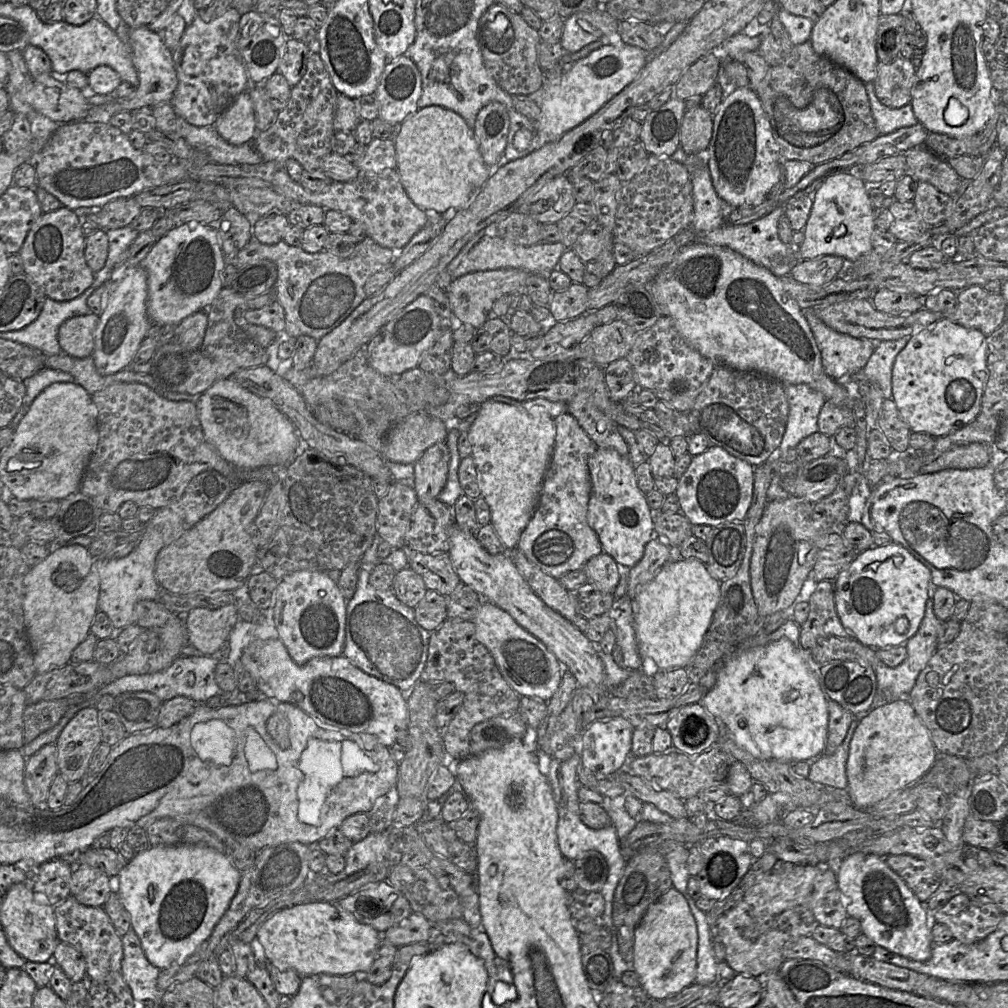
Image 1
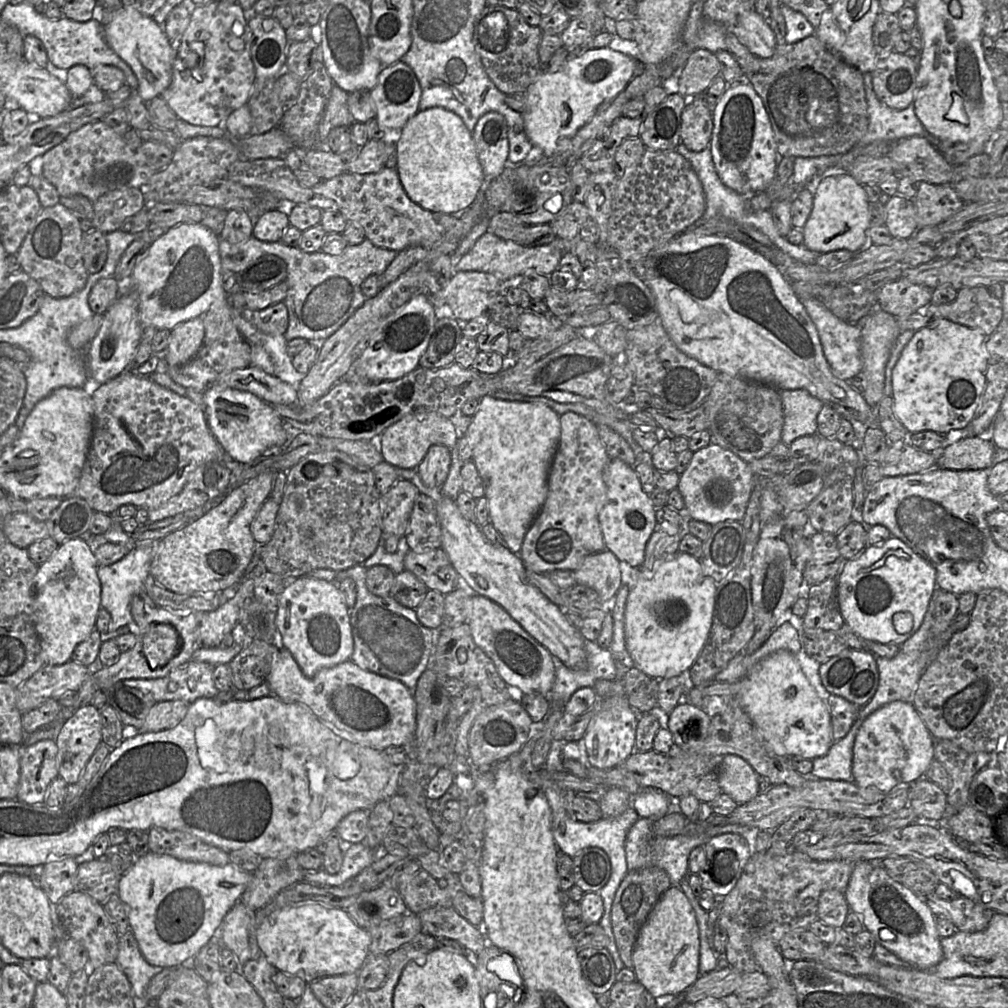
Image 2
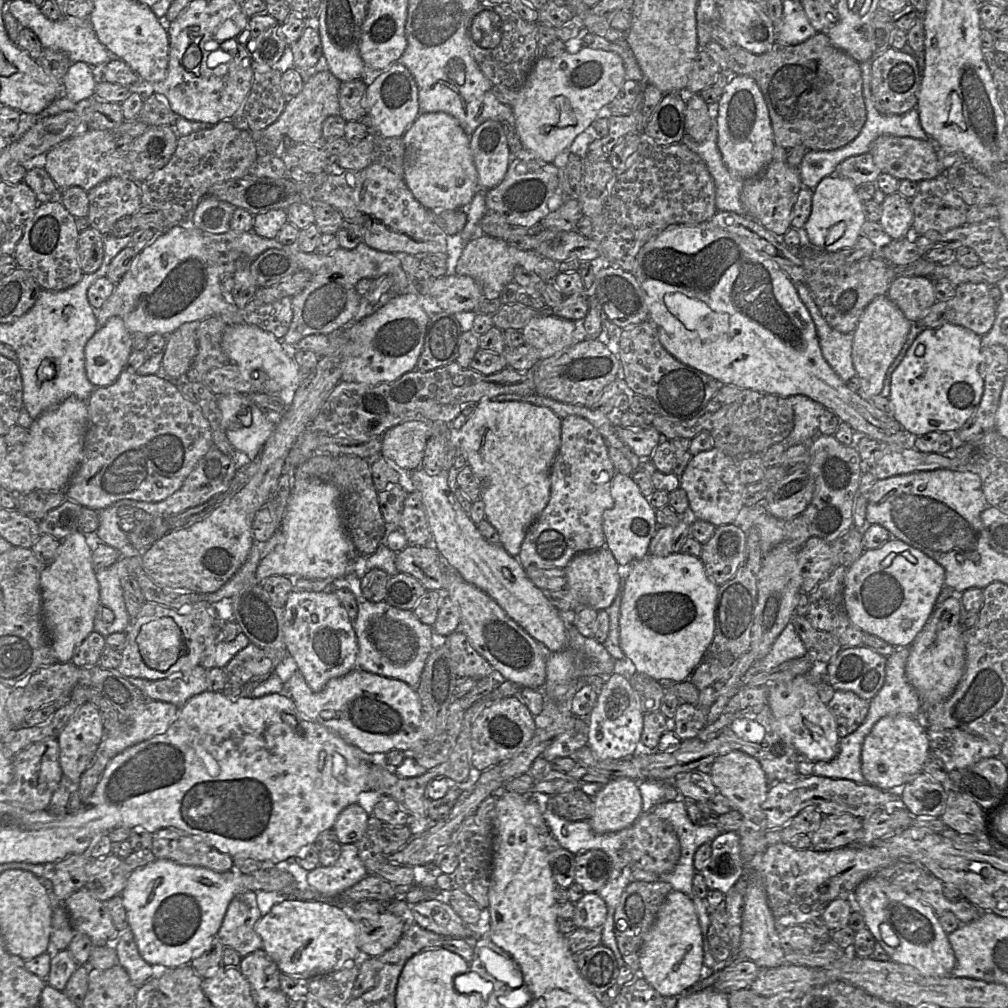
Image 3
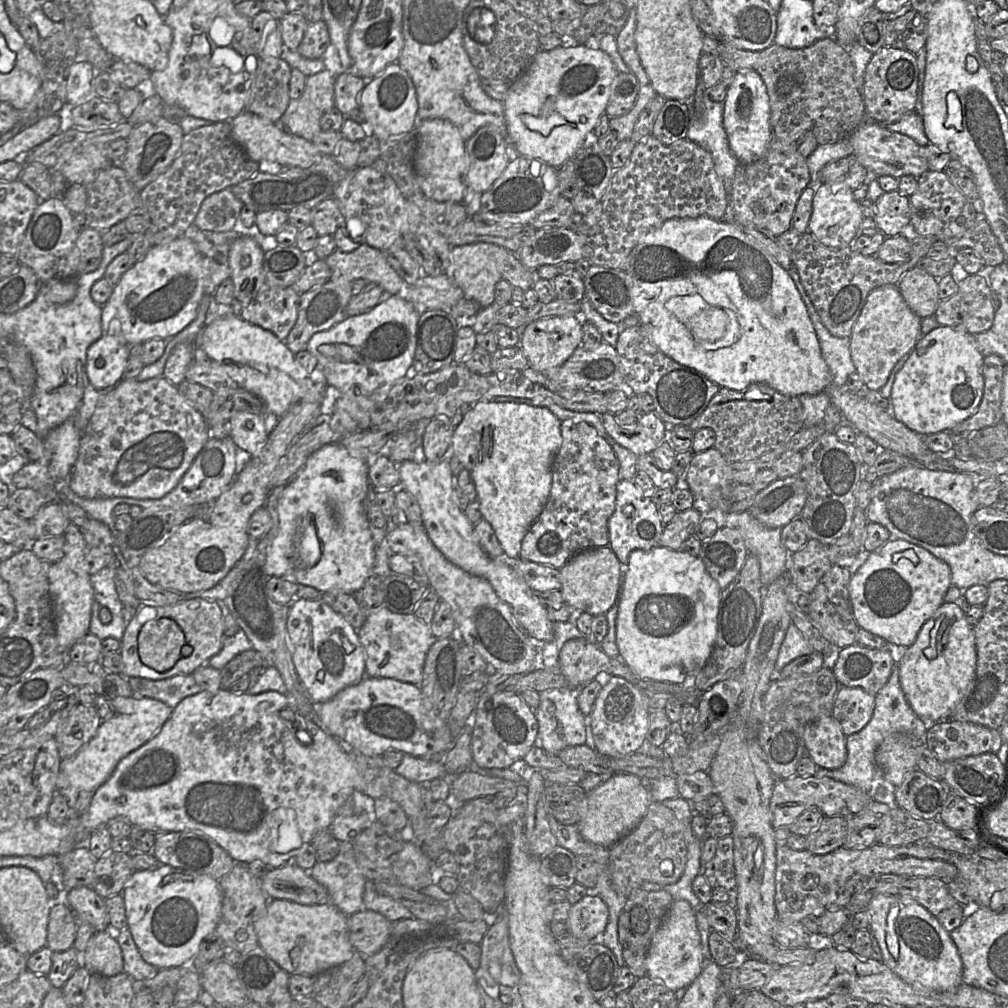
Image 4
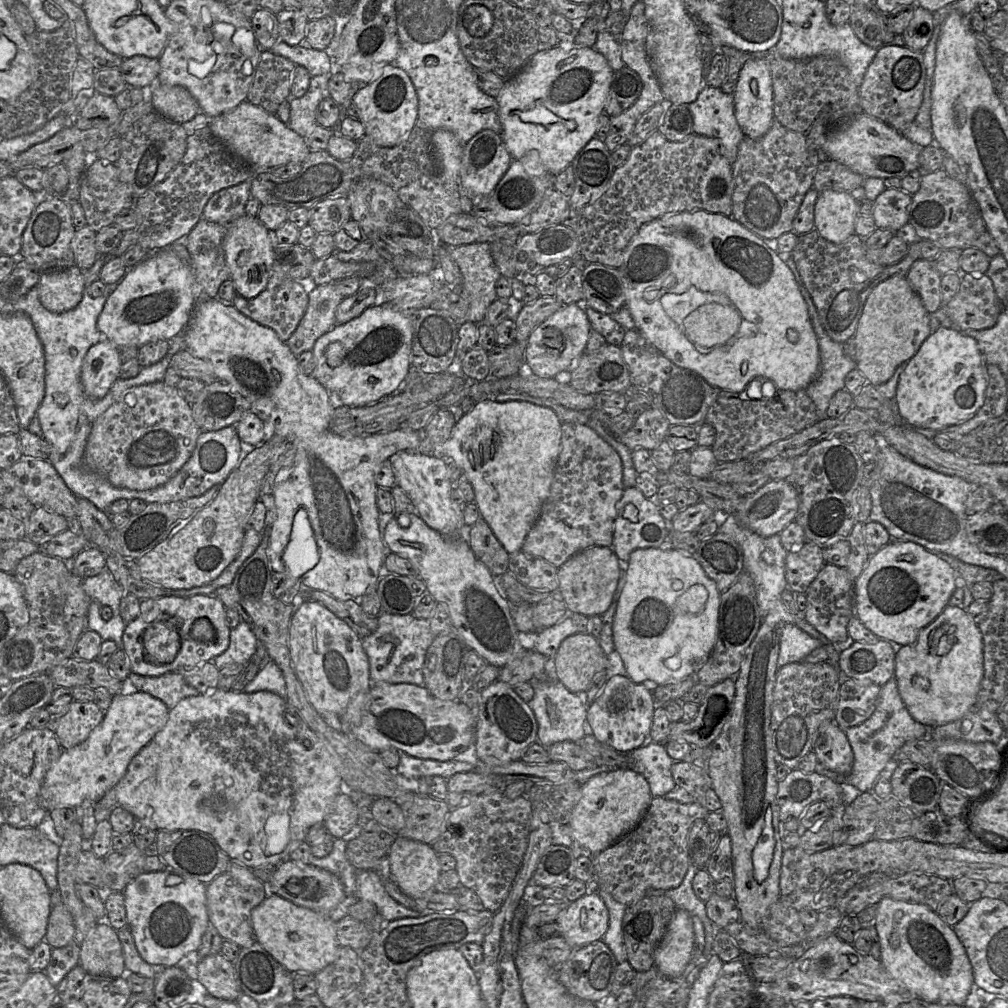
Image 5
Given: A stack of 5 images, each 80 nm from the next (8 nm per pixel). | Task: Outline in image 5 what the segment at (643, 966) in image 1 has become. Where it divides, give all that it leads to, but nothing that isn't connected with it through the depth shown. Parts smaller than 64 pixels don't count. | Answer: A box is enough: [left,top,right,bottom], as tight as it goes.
[654,909,695,979]

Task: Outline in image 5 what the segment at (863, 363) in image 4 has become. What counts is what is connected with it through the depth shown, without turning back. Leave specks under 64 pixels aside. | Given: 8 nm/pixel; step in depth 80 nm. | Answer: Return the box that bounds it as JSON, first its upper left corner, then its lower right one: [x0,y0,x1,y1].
[853,275,931,386]

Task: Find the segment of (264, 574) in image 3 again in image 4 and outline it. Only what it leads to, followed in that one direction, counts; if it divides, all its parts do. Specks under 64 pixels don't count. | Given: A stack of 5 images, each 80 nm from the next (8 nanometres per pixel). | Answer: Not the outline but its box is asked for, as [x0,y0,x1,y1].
[265,443,375,593]

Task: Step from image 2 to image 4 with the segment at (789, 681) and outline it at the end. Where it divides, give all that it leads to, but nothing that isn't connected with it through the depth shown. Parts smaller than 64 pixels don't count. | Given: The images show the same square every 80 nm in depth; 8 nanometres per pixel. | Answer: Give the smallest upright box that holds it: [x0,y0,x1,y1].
[804,715,847,768]

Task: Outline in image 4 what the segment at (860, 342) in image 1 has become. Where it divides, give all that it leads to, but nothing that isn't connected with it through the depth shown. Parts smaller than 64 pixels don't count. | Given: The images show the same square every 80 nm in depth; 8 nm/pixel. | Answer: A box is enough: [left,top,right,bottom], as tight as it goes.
[788,267,855,386]

